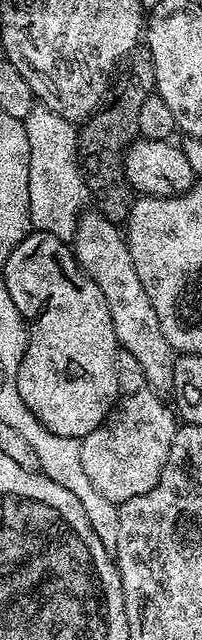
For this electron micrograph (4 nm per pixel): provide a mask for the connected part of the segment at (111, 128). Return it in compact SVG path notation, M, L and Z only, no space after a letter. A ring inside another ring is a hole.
M139 47L130 54L128 64L125 66L126 78L122 81L122 90L114 102L98 110L93 117L87 119L81 126L78 134L78 161L82 165L82 172L86 175L86 188L89 196L96 204L97 212L102 213L109 221L125 223L130 217L130 209L134 206L136 194L126 178L126 162L124 160L127 149L133 141L139 140L138 128L140 127L140 106L144 99L148 99L157 86L157 67L150 58L150 50L146 47Z

